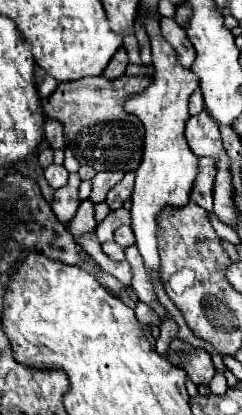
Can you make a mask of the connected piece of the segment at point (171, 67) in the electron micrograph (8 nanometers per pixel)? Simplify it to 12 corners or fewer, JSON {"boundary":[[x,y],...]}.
{"boundary":[[153,17],[153,83],[125,101],[145,125],[131,229],[149,283],[163,209],[189,203],[197,155],[187,99],[199,79],[181,67]]}

